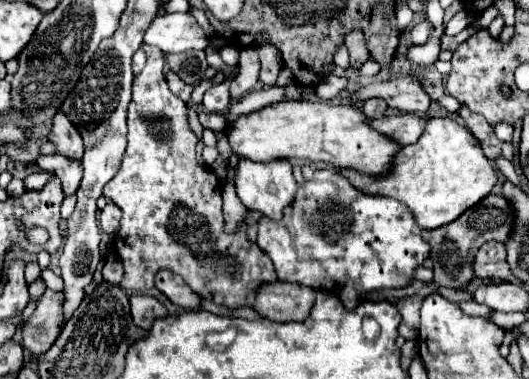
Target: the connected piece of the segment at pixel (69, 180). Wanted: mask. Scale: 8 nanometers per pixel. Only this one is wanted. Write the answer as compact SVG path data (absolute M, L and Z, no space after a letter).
M48 154L48 156L40 156L36 160L36 164L40 168L46 168L48 172L52 172L54 176L58 176L62 180L62 188L64 194L72 194L78 190L78 184L82 180L82 162L68 158L64 154Z

